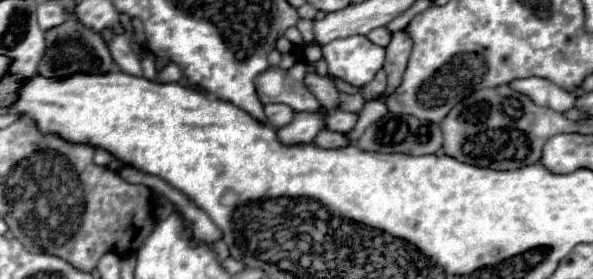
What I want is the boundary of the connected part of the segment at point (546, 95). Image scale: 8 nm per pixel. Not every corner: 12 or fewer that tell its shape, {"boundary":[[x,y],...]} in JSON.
{"boundary":[[541,79],[507,83],[533,103],[553,111],[567,111],[577,97]]}

